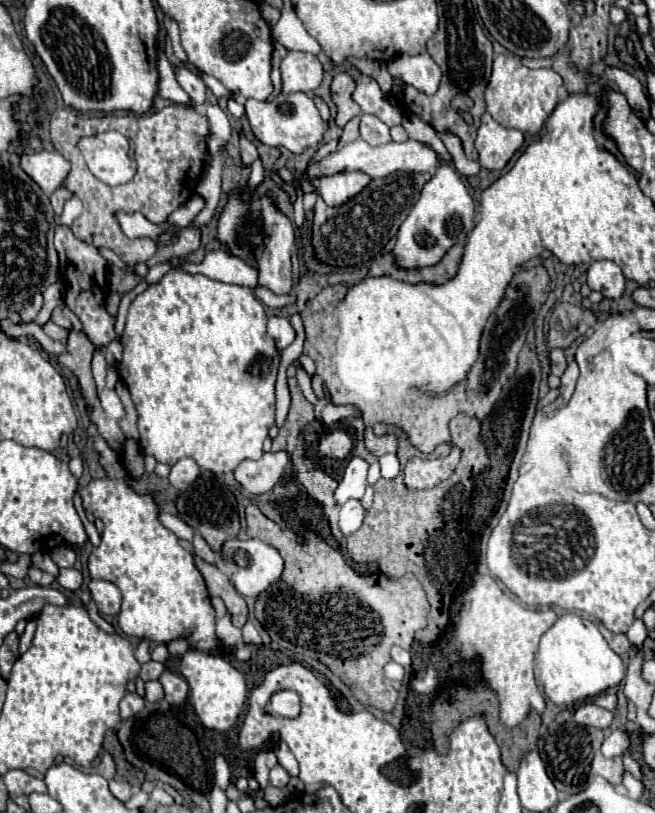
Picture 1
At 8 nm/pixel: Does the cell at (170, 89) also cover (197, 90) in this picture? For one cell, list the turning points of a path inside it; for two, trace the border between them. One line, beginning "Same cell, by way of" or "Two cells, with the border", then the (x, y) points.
Two cells, with the border (173, 66), (176, 75), (176, 80), (180, 83), (180, 86), (182, 86), (182, 88), (190, 95), (190, 98), (192, 99), (194, 106)

